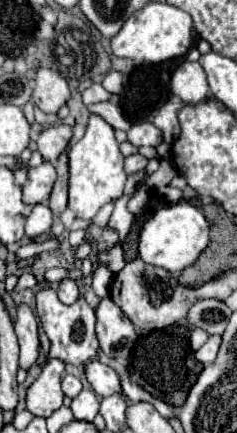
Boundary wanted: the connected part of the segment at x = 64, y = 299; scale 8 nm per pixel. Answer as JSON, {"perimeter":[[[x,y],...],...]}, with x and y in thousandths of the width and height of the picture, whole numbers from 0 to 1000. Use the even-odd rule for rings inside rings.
{"perimeter":[[[257,649],[249,654],[249,695],[274,704],[308,704],[333,691],[333,658],[316,649]]]}

